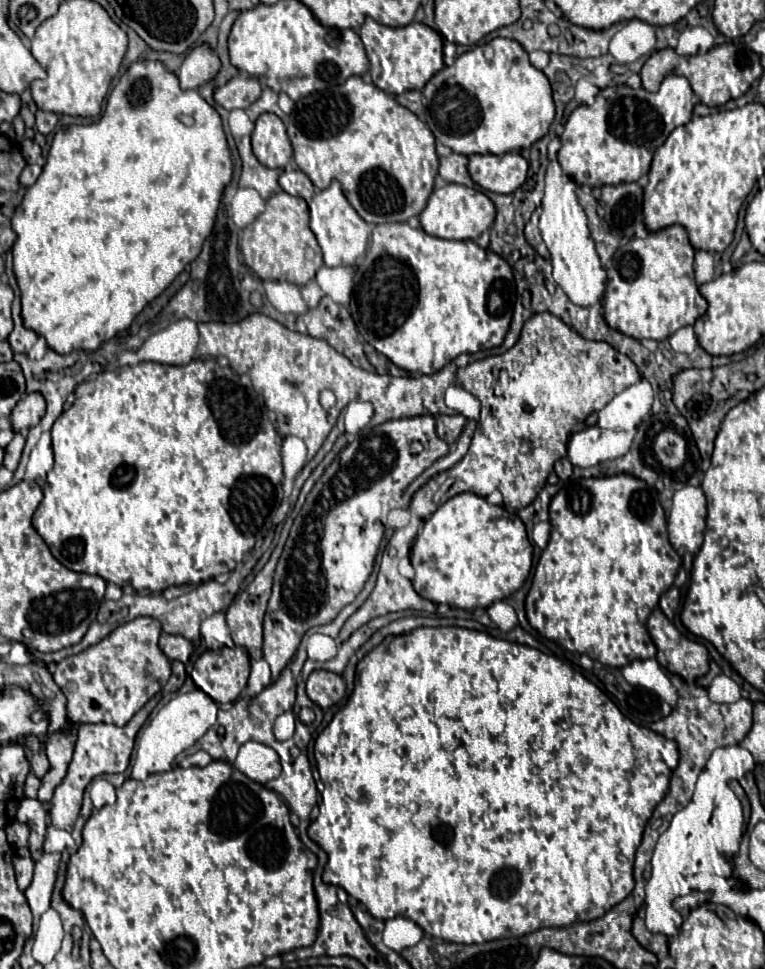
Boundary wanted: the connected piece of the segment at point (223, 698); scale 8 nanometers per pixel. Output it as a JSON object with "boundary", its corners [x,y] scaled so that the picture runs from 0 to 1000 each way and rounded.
{"boundary":[[[318,669],[271,671],[248,696],[255,707],[281,724],[307,724],[325,700],[325,677]]]}

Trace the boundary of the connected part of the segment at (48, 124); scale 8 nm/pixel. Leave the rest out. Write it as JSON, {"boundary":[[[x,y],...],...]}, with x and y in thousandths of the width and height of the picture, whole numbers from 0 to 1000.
{"boundary":[[[48,114],[46,122],[48,122],[46,132],[48,132],[54,138],[59,138],[59,140],[61,140],[61,138],[72,132],[72,128],[75,128],[75,118],[72,118],[72,116],[56,116],[56,114]]]}

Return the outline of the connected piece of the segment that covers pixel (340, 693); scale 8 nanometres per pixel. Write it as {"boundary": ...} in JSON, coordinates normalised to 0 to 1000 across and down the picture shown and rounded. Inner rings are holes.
{"boundary":[[[412,691],[407,693],[401,702],[401,718],[417,729],[417,731],[430,731],[451,718],[451,704],[446,702],[443,696],[427,693],[427,691]]]}

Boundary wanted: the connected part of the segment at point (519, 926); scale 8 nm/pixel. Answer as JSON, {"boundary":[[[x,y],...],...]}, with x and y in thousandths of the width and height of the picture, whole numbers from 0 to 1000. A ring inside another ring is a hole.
{"boundary":[[[579,646],[579,648],[542,648],[542,650],[532,652],[532,654],[522,654],[519,658],[508,656],[477,681],[472,681],[467,689],[469,689],[467,708],[464,708],[454,729],[435,739],[433,747],[412,764],[412,784],[414,784],[414,795],[420,799],[420,807],[425,809],[425,815],[420,817],[417,842],[404,852],[404,865],[409,869],[414,869],[430,883],[430,890],[427,890],[425,900],[422,900],[422,908],[427,912],[438,912],[438,914],[451,916],[454,923],[461,925],[464,929],[475,931],[477,937],[490,947],[508,949],[514,945],[532,945],[535,949],[548,954],[558,964],[566,964],[566,966],[574,966],[579,970],[597,972],[597,974],[626,974],[626,972],[634,972],[634,970],[652,970],[652,968],[660,968],[660,966],[686,966],[692,962],[699,962],[707,956],[741,958],[741,956],[746,956],[752,951],[770,951],[770,949],[786,947],[791,941],[796,941],[796,937],[801,937],[804,933],[817,929],[817,925],[822,925],[822,921],[827,918],[827,912],[830,912],[830,908],[827,908],[827,888],[830,888],[830,879],[833,879],[833,875],[838,871],[843,850],[851,844],[856,832],[869,824],[877,799],[888,788],[888,774],[885,774],[885,768],[880,764],[872,764],[872,762],[856,757],[848,751],[827,747],[822,741],[817,741],[812,737],[812,733],[804,729],[804,724],[793,716],[788,716],[762,696],[749,693],[741,685],[736,685],[725,677],[715,677],[715,675],[710,675],[710,673],[705,673],[699,669],[692,669],[692,667],[684,667],[684,665],[676,665],[676,663],[650,660],[650,658],[644,658],[644,656],[634,654],[634,652],[624,652],[624,650],[610,650],[610,648],[597,648],[597,646]]]}

